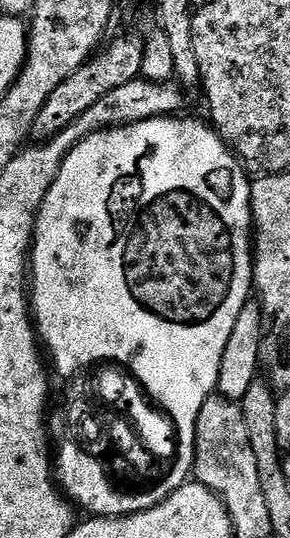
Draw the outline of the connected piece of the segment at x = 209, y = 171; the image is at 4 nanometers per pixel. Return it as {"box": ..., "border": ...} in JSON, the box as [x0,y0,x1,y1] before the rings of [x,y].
{"box":[29,118,253,518],"border":[[[156,118],[124,128],[106,128],[103,132],[89,134],[65,158],[53,186],[49,186],[49,194],[45,194],[39,216],[35,219],[35,238],[31,242],[29,257],[29,303],[37,335],[42,347],[49,353],[54,371],[73,372],[74,368],[79,368],[79,364],[99,361],[99,356],[119,356],[119,362],[131,364],[131,368],[135,368],[139,376],[143,376],[147,388],[155,392],[155,396],[141,392],[139,396],[114,398],[113,407],[110,410],[102,410],[98,417],[97,422],[103,429],[100,430],[99,436],[90,437],[91,447],[85,454],[75,452],[75,448],[57,452],[57,480],[62,491],[69,497],[72,505],[80,509],[83,507],[87,514],[94,514],[99,518],[144,512],[149,510],[152,504],[167,500],[172,489],[188,483],[195,467],[197,414],[201,414],[201,406],[205,406],[205,402],[219,387],[221,354],[225,354],[225,342],[229,342],[229,334],[233,334],[233,325],[237,323],[237,314],[241,314],[253,292],[252,177],[210,123],[179,119],[183,118]]]}

